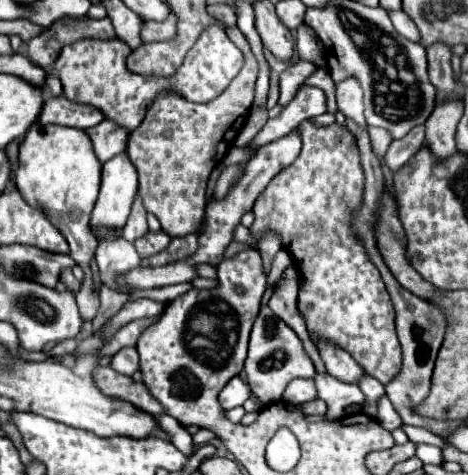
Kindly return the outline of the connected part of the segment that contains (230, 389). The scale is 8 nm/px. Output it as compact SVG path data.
M233 377L219 393L219 403L223 409L233 409L237 405L243 405L247 399L249 399L249 387L239 377Z

